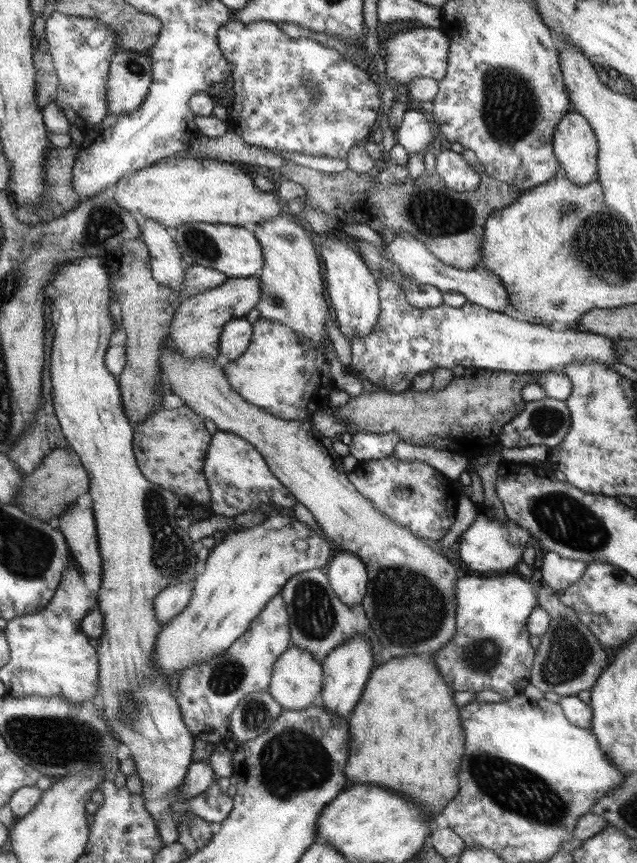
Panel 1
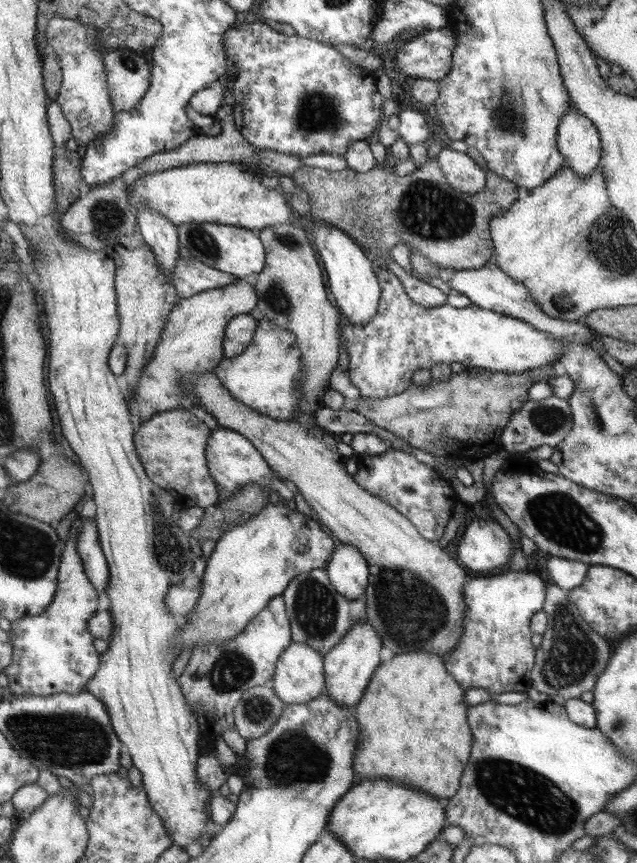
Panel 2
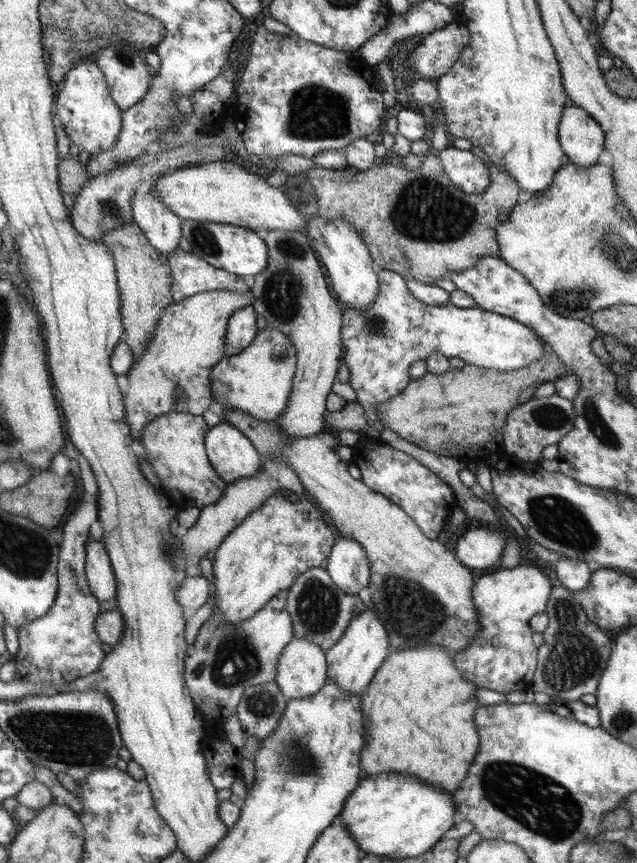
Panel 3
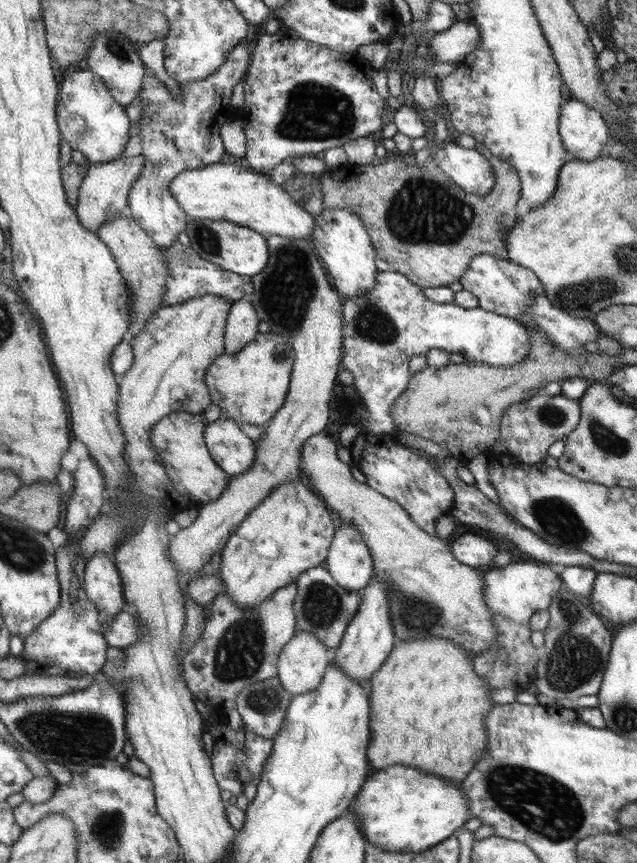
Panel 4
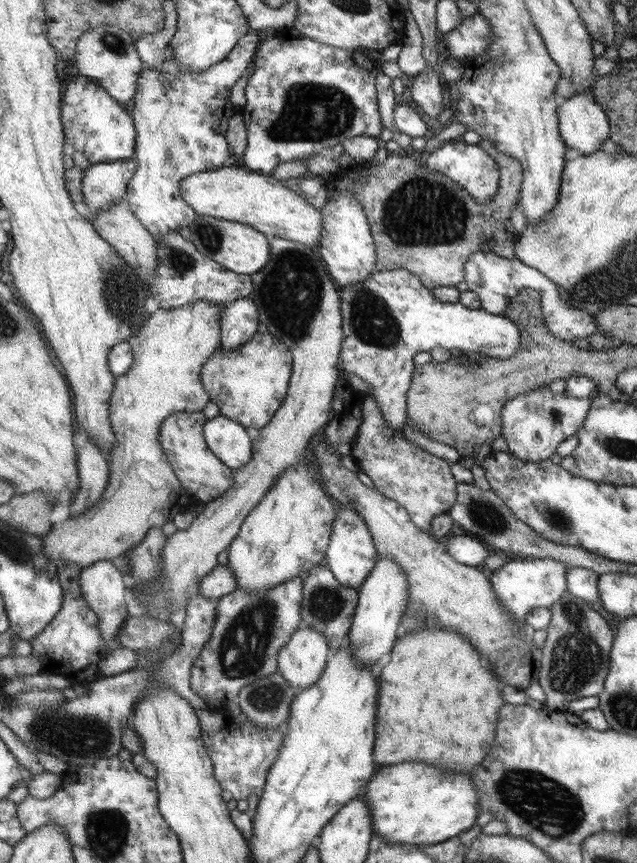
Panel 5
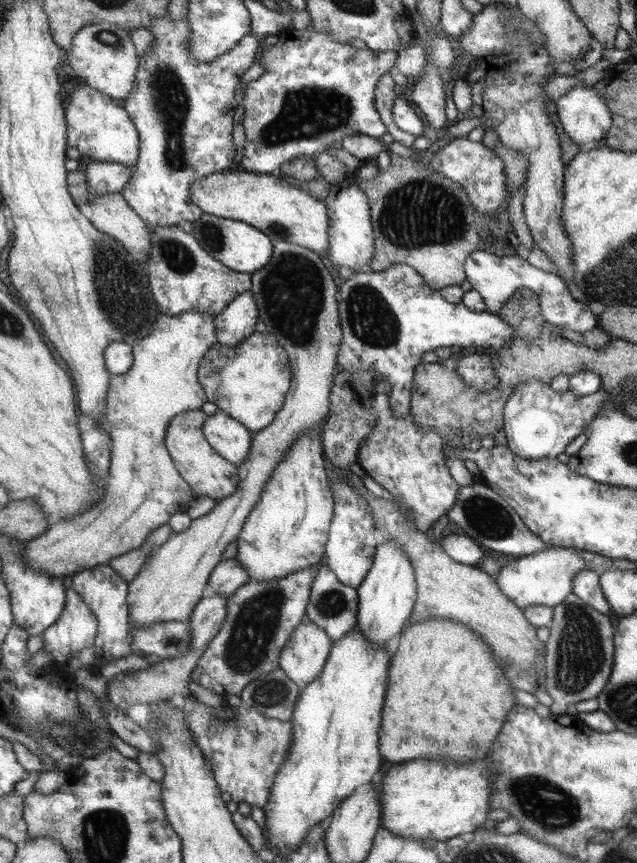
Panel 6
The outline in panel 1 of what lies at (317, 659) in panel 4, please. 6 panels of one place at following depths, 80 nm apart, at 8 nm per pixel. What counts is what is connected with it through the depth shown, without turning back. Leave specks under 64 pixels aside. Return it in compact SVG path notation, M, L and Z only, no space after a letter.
M291 646L289 651L285 651L272 666L273 678L270 681L268 691L272 698L283 709L286 710L303 710L313 706L321 696L324 690L324 669L312 653L304 651L297 646Z

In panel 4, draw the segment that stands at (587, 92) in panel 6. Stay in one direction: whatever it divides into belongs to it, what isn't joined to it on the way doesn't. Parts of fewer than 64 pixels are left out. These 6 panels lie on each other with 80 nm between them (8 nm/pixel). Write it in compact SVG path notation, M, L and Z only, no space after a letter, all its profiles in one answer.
M574 98L562 103L559 135L564 148L578 160L590 162L612 140L610 128L597 110Z

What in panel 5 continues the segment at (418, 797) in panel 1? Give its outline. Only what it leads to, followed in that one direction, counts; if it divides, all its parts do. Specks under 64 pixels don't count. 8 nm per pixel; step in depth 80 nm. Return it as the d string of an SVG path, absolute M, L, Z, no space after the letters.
M431 628L431 630L409 632L406 636L400 636L392 655L377 668L377 685L380 688L380 694L377 696L376 742L373 746L373 756L376 758L377 763L383 766L400 764L400 762L424 762L446 770L454 769L454 771L459 771L460 774L470 773L475 767L478 767L484 757L491 752L498 709L506 703L501 695L504 683L491 670L490 663L485 658L482 659L482 654L478 653L473 644L470 644L457 632L450 632L443 628Z

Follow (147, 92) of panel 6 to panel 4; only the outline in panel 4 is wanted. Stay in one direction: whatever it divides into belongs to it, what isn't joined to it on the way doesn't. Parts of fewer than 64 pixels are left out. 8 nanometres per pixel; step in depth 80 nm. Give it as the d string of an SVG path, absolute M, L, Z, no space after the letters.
M244 39L230 51L229 58L213 75L204 80L179 83L182 92L184 92L184 101L182 103L174 100L156 75L149 71L145 75L144 90L141 91L138 101L143 106L144 112L141 116L141 146L143 150L141 155L145 156L146 162L141 179L133 185L130 191L127 213L149 233L154 244L161 249L168 248L176 243L178 236L180 236L181 232L184 232L190 221L184 208L178 204L176 197L169 191L172 181L183 172L198 170L198 168L206 165L220 162L222 156L227 153L223 140L219 135L219 130L226 121L235 118L237 115L237 110L230 105L230 96L232 96L232 88L236 84L240 84L242 74L246 72L246 58L251 58L251 55L247 40Z

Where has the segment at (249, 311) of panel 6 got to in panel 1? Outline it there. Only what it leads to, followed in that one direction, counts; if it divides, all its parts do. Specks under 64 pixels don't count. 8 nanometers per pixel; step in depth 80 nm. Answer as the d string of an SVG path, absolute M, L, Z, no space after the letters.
M246 317L229 320L221 332L220 352L216 359L226 366L230 361L241 358L252 338L253 324Z

